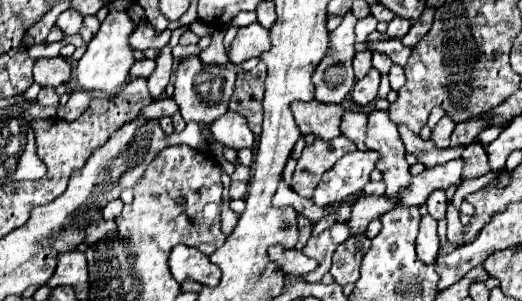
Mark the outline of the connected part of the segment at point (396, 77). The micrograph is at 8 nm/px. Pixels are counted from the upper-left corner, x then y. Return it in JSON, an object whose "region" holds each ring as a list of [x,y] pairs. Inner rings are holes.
{"region":[[[392,66],[390,68],[390,84],[392,90],[398,91],[406,82],[404,69],[401,66]]]}

